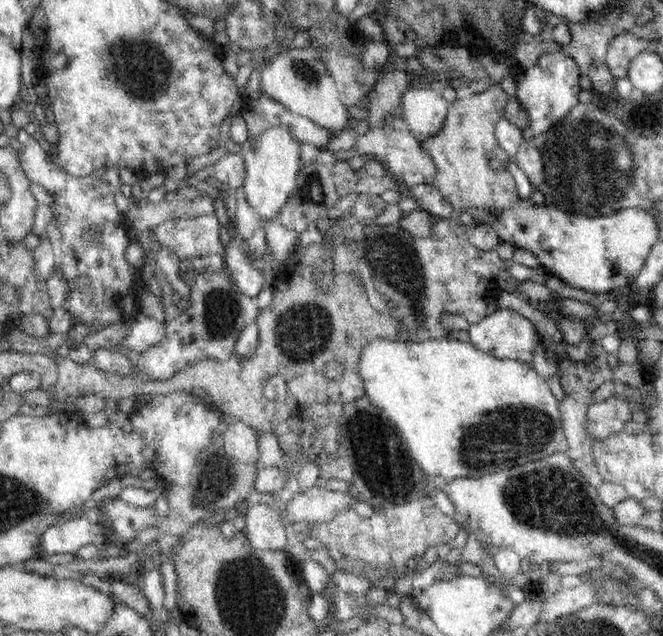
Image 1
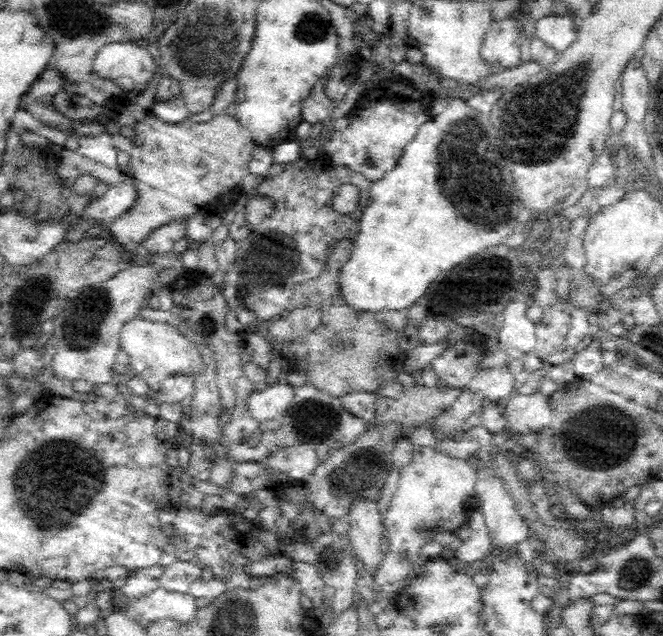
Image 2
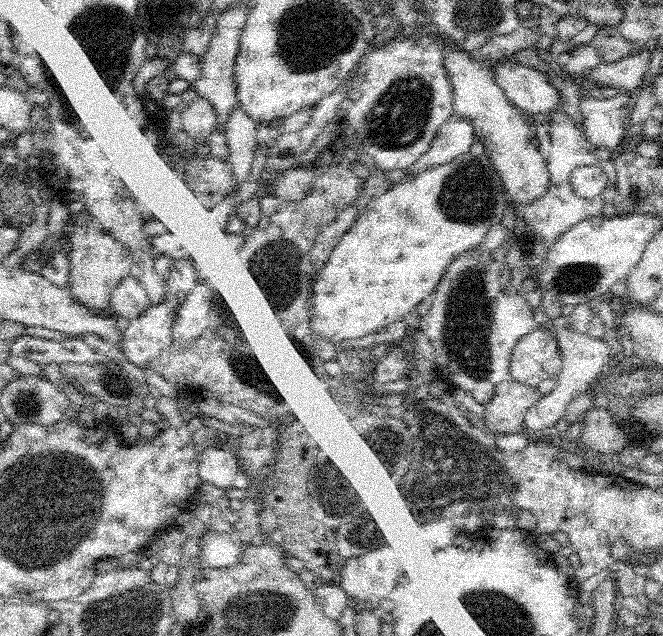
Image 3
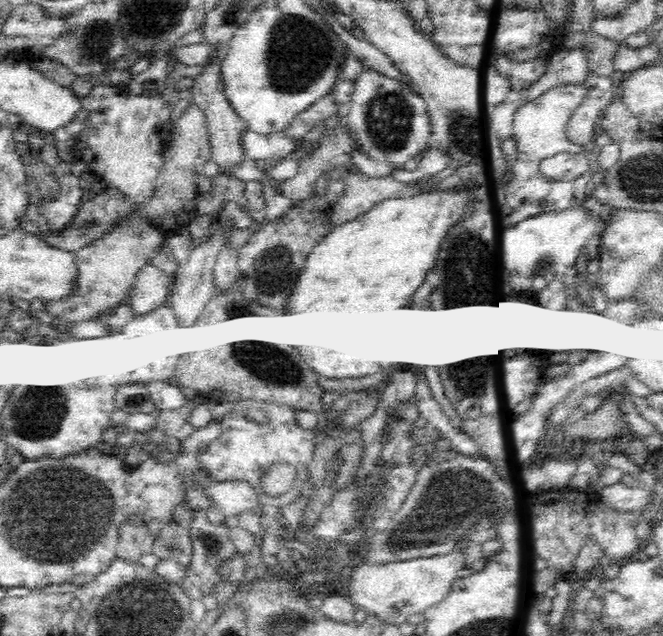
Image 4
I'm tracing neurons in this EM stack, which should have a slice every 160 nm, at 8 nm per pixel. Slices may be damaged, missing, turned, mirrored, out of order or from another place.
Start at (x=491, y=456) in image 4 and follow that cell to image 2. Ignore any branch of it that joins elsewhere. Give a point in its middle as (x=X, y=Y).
(x=525, y=413)

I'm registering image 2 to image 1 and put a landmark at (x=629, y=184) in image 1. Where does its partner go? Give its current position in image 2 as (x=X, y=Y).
(x=238, y=6)

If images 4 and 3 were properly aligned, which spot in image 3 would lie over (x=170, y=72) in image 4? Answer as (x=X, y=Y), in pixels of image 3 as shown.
(x=174, y=74)

